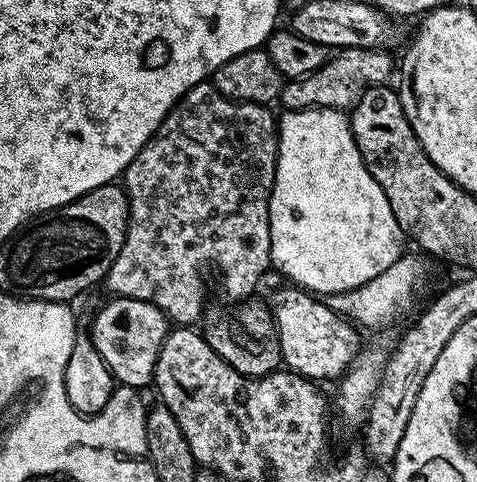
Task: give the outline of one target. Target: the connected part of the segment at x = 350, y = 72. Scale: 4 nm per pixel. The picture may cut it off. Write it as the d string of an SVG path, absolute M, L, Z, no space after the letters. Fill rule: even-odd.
M340 48L327 59L320 70L303 76L300 80L286 80L282 85L281 107L299 112L309 108L337 108L349 110L369 88L389 81L390 71L396 64L382 48Z

